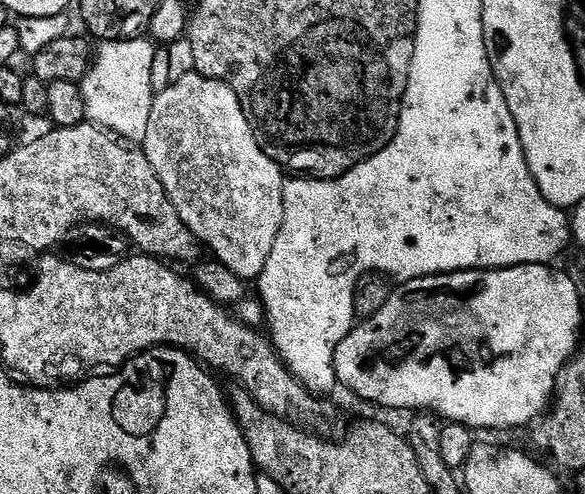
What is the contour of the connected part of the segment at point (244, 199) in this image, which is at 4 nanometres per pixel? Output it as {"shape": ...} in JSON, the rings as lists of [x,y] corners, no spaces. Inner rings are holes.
{"shape":[[[195,71],[159,92],[154,98],[144,152],[168,199],[172,199],[176,215],[184,219],[188,231],[192,231],[205,248],[207,245],[214,252],[211,253],[213,260],[224,263],[224,267],[241,281],[250,283],[257,279],[264,271],[282,230],[287,178],[282,166],[266,154],[246,106],[229,81],[218,81]]]}

